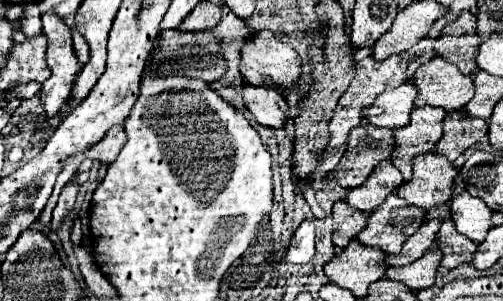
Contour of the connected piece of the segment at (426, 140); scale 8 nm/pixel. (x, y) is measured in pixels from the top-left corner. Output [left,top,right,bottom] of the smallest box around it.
[392,106,444,180]

